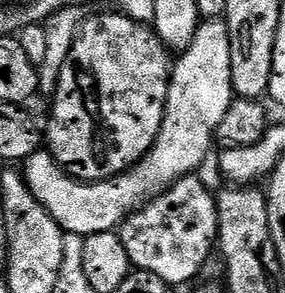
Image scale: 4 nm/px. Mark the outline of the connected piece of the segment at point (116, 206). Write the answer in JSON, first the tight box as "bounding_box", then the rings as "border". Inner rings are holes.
{"bounding_box":[21,20,233,239],"border":[[[204,20],[189,47],[178,54],[176,61],[179,62],[170,66],[161,131],[148,153],[118,177],[108,181],[78,181],[56,164],[50,152],[36,151],[21,165],[23,181],[31,192],[30,200],[47,212],[64,234],[71,236],[72,233],[76,239],[82,239],[118,230],[123,220],[139,206],[162,195],[174,181],[199,171],[195,169],[202,167],[218,124],[233,100],[230,47],[226,22]]]}

